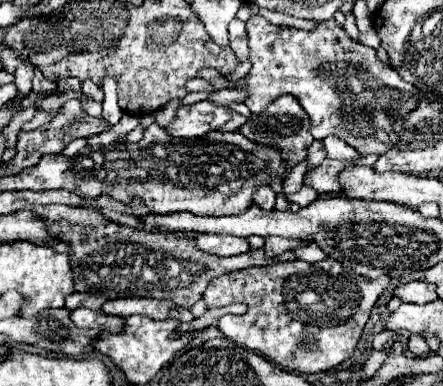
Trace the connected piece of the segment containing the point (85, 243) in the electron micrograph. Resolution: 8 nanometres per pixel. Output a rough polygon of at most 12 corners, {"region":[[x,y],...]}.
{"region":[[26,206],[72,246],[76,292],[192,308],[212,278],[296,260],[196,250],[92,208]]}

